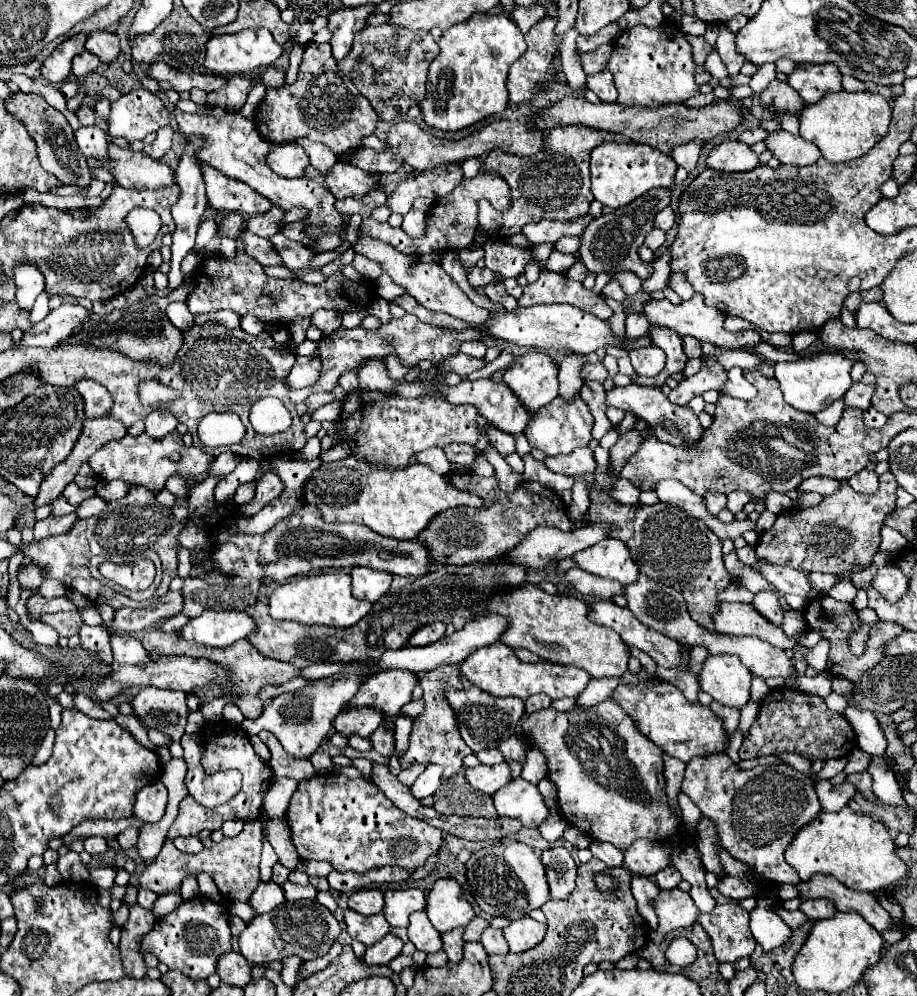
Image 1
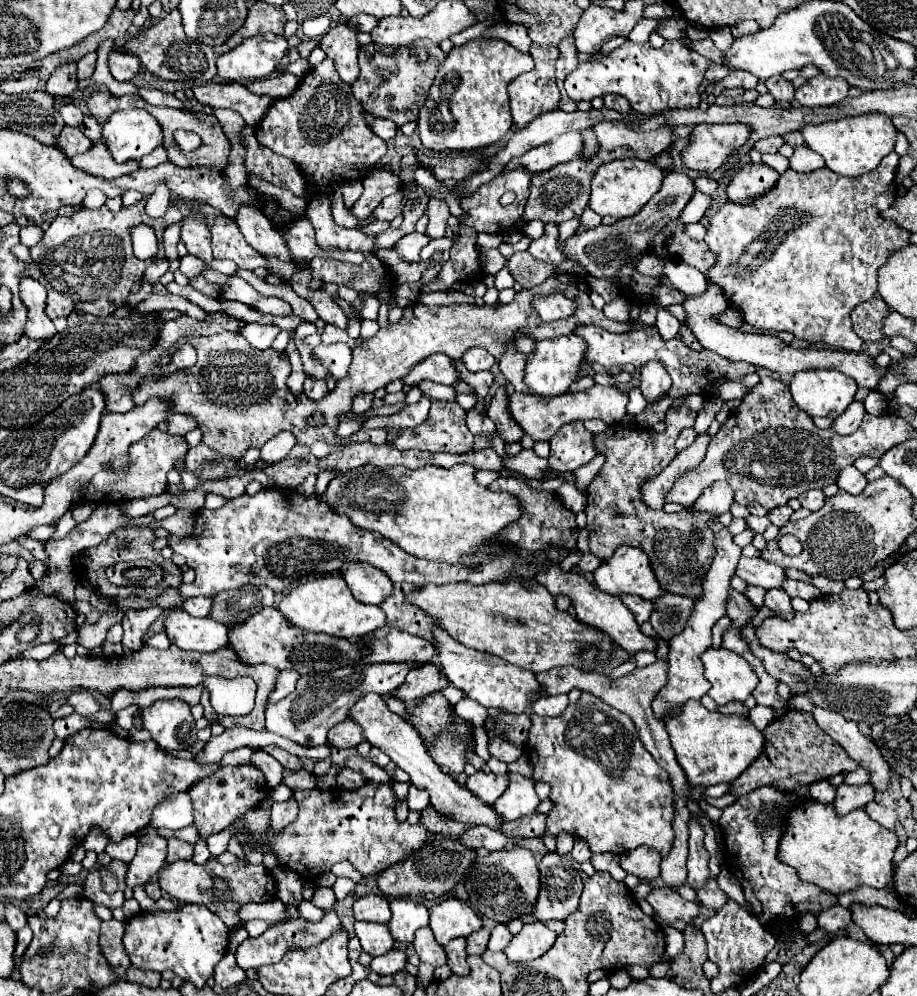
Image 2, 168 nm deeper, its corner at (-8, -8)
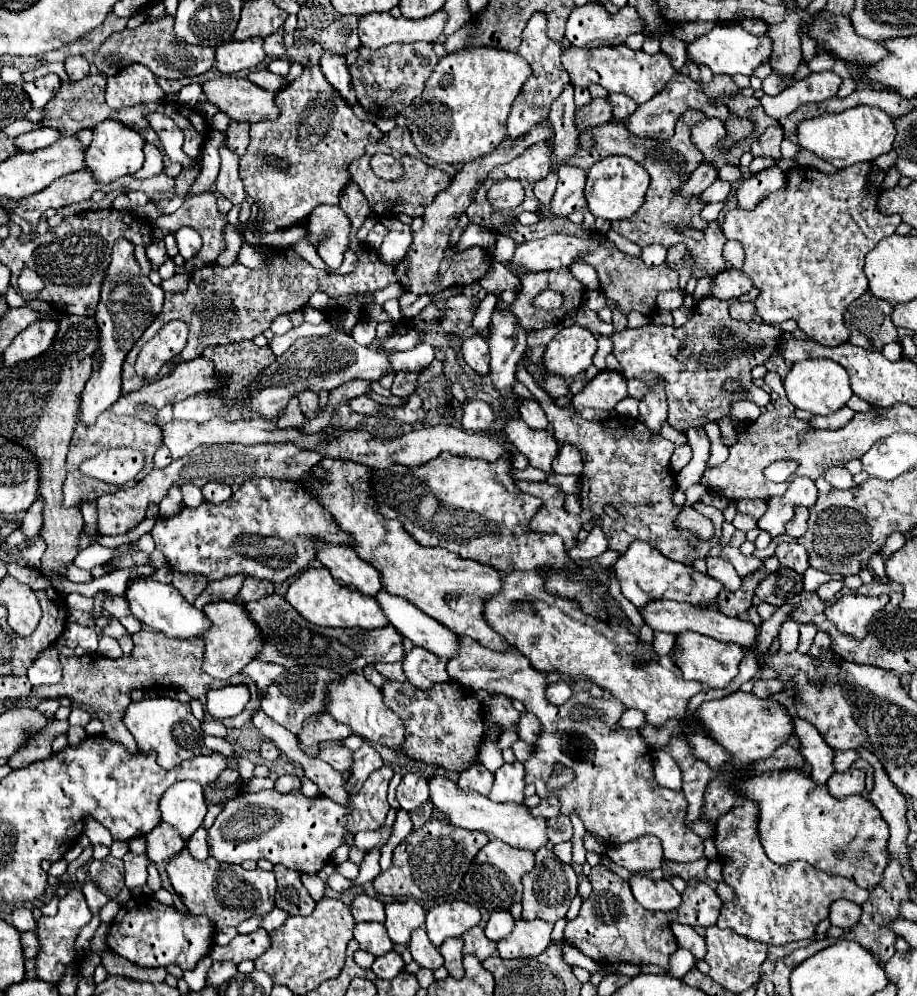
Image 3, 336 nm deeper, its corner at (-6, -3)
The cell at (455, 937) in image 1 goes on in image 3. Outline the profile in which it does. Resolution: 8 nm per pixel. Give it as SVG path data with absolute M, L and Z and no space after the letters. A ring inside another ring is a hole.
M450 937L440 945L440 953L444 957L444 967L454 979L464 977L464 967L462 967L462 939Z

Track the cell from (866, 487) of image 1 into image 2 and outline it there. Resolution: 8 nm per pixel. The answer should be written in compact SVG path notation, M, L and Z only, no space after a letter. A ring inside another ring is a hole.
M848 466L840 472L836 484L838 484L840 490L844 490L848 494L860 494L866 488L868 480L864 478L864 474L860 470L856 470L854 466Z

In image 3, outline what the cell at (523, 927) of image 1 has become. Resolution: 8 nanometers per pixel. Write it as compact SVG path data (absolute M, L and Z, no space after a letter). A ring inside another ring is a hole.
M516 921L516 927L498 943L498 955L502 959L536 957L550 945L552 923L546 921Z

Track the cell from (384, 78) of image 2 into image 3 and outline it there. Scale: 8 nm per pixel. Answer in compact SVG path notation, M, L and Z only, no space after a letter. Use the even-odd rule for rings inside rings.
M416 41L410 45L394 43L380 49L360 47L360 55L350 67L352 87L356 91L358 103L362 103L362 107L374 117L398 117L412 103L412 99L422 95L422 87L436 63L438 57L434 53L434 45L426 41Z

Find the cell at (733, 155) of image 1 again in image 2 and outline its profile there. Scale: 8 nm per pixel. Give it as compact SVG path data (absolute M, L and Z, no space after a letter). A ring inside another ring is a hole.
M746 164L728 182L728 188L726 188L728 200L736 202L736 204L750 204L764 192L770 192L776 186L778 178L780 178L780 174L776 170L772 170L770 166Z

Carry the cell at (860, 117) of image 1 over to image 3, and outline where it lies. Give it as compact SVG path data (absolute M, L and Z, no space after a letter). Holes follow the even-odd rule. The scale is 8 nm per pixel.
M860 105L846 109L836 115L820 115L814 119L804 119L798 125L798 143L802 149L816 153L820 159L832 163L838 169L850 167L858 161L872 161L892 149L896 137L894 121L878 107Z

